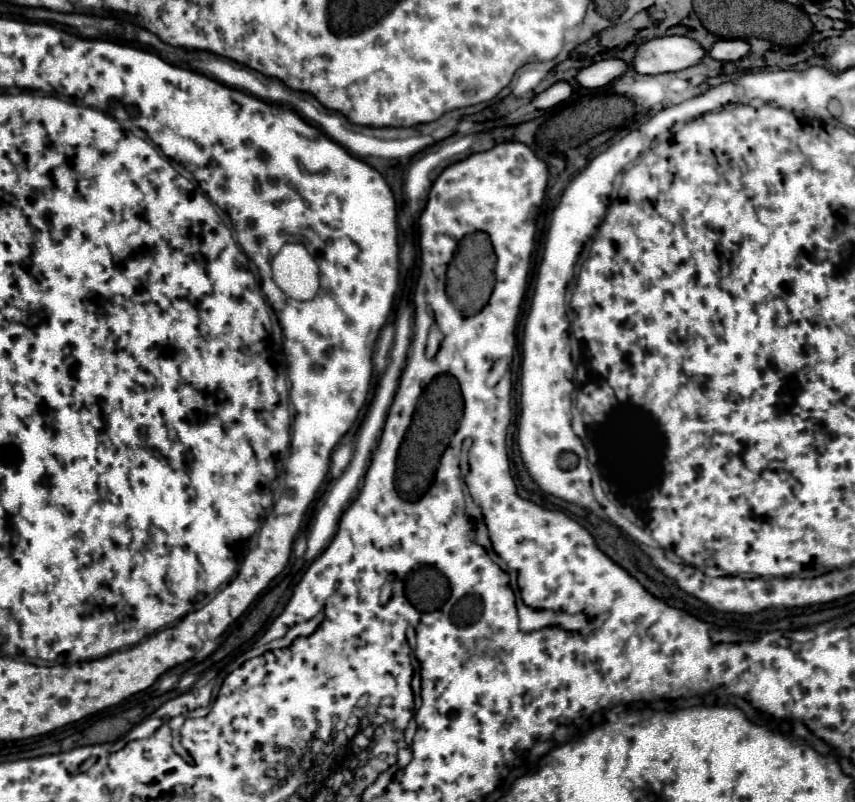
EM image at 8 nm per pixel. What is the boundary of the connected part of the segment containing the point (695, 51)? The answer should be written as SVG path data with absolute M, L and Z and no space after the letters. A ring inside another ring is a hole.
M685 36L653 38L641 44L633 56L633 70L637 74L663 74L677 72L699 64L707 52Z

